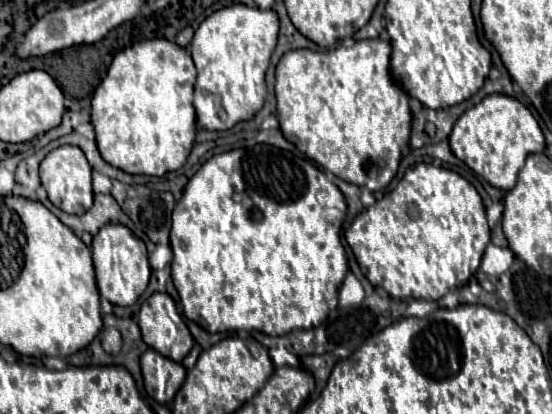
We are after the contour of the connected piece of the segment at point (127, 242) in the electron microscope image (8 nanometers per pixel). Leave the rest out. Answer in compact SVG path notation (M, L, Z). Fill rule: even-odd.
M105 224L93 236L93 266L95 266L95 278L101 296L105 296L111 304L117 306L135 304L137 298L145 292L151 276L145 242L123 224Z

